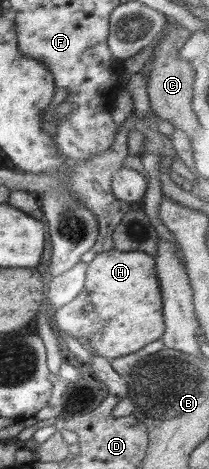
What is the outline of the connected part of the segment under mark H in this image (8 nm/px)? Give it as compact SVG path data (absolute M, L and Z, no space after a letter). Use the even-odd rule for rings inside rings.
M113 248L96 253L88 264L85 288L63 309L56 310L52 318L57 322L57 330L79 338L81 344L89 340L89 351L109 360L135 353L149 342L161 339L166 326L154 256L138 250L123 252ZM85 304L93 304L93 309L83 312Z

